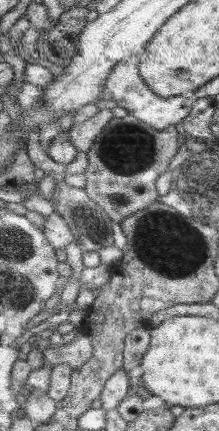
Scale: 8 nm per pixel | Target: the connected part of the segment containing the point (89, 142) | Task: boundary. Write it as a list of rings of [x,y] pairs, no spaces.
[[[107,107],[83,123],[75,124],[69,132],[73,143],[79,147],[81,152],[89,154],[95,146],[97,138],[103,134],[113,118],[115,118],[115,112],[112,108]]]

